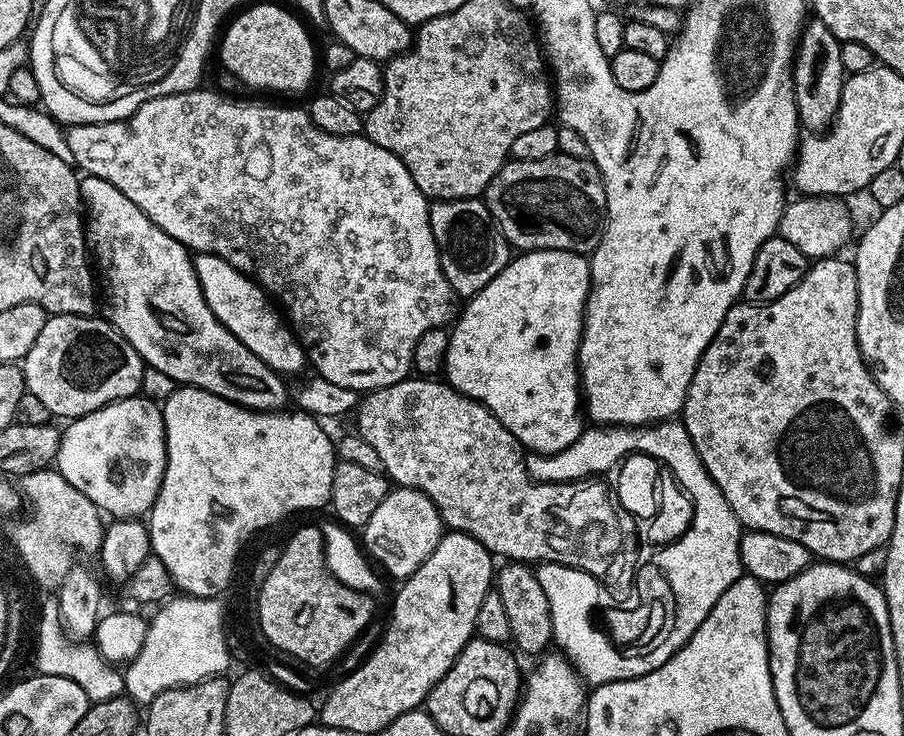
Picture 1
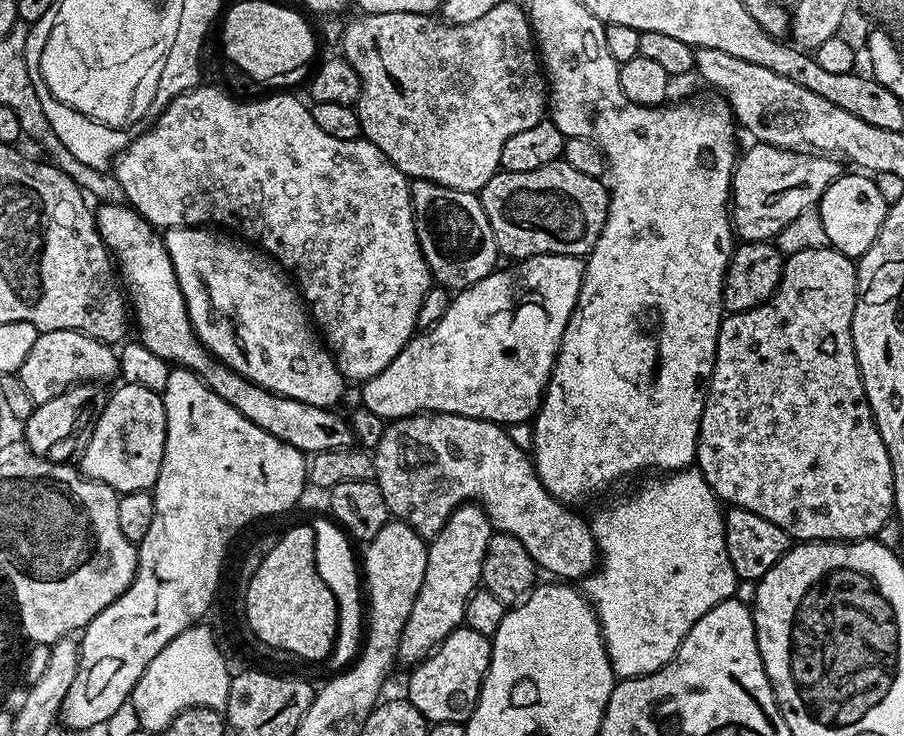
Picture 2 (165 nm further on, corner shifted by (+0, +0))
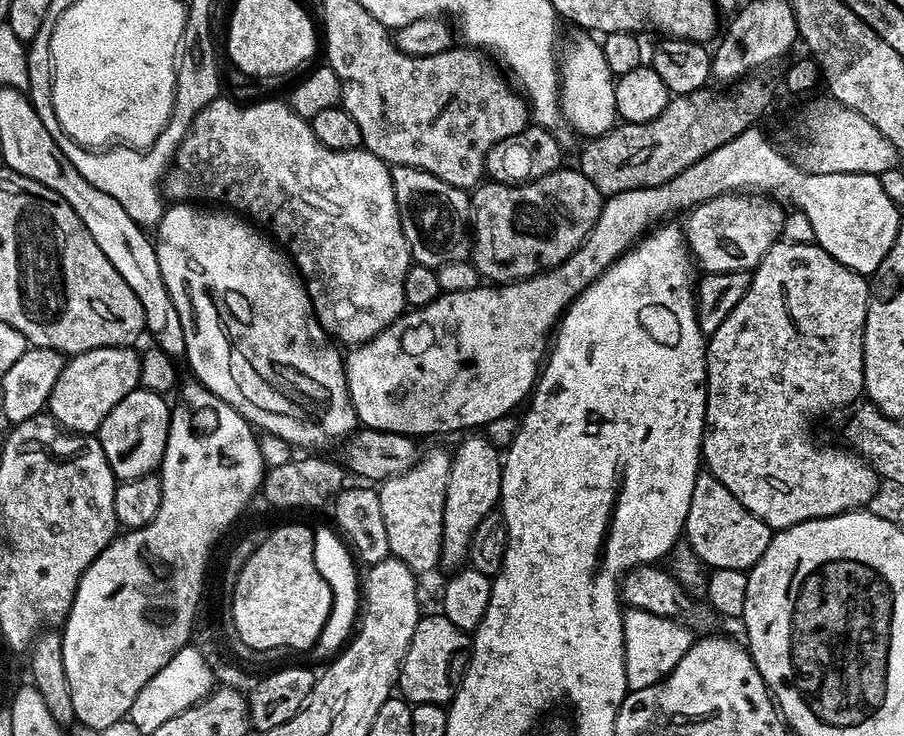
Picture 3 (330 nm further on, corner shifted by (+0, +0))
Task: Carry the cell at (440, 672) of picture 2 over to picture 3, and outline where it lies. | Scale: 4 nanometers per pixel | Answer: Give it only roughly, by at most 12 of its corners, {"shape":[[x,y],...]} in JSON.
{"shape":[[421,615],[398,688],[418,704],[451,704],[473,637]]}

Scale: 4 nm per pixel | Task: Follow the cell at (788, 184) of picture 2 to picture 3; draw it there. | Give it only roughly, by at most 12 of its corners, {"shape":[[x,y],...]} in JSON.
{"shape":[[748,194],[687,213],[705,273],[748,272],[781,239],[785,209]]}

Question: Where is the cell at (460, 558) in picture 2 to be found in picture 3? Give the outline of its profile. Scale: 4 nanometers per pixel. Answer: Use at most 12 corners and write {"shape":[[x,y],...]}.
{"shape":[[487,435],[451,453],[441,569],[465,567],[471,535],[497,511],[502,456]]}

